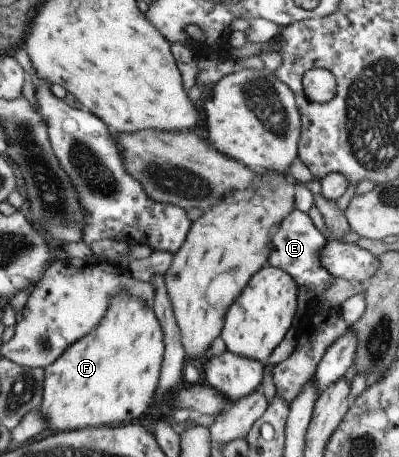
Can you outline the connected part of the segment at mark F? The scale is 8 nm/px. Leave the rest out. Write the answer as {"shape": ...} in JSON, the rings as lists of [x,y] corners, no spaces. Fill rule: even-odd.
{"shape":[[[120,291],[118,295],[108,299],[106,311],[98,325],[43,368],[42,399],[37,409],[42,417],[46,417],[52,433],[122,425],[134,421],[152,404],[163,355],[162,329],[158,327],[152,305],[144,305],[136,297],[130,297],[126,291]]]}

